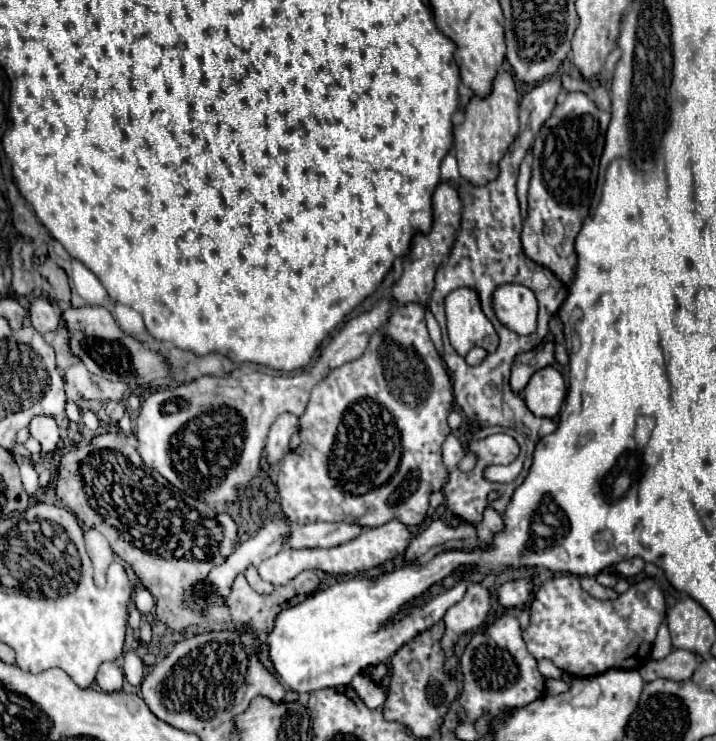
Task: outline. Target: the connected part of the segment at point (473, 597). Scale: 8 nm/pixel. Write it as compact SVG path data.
M472 582L464 594L464 598L448 608L444 616L446 632L440 640L440 646L444 650L450 650L460 636L466 632L480 630L488 618L488 612L492 608L492 596L490 590L482 586L482 582Z

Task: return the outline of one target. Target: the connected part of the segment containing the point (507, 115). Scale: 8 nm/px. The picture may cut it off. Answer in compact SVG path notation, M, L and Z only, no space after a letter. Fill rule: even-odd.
M498 72L488 96L472 96L464 122L454 128L454 148L460 176L474 186L484 186L498 176L498 162L518 132L518 92L508 72Z

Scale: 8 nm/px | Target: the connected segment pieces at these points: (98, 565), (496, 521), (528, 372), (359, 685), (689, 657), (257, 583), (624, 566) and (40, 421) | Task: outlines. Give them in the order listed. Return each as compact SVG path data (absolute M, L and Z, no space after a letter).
M86 530L86 552L94 564L94 580L98 586L104 586L106 580L106 568L116 560L108 540L98 530Z
M486 508L484 520L476 526L476 530L478 530L480 542L486 544L486 546L492 546L494 536L504 530L504 520L502 520L502 516L498 512L494 512L492 508Z
M546 342L542 348L538 350L532 350L532 352L526 352L526 354L520 354L516 360L514 360L514 366L512 366L512 378L510 378L510 384L512 384L512 390L518 394L524 390L524 386L528 384L530 376L536 372L536 370L542 370L546 366L552 366L556 362L554 358L554 342Z
M360 672L352 678L350 686L356 690L356 694L360 696L360 700L370 708L370 710L376 710L384 704L386 700L386 688L378 682L374 682L366 672Z
M672 650L662 660L648 660L640 674L644 682L652 682L656 678L670 678L670 680L688 680L696 670L698 658L694 652L688 650Z
M248 568L248 572L246 572L244 576L246 576L248 584L250 584L258 594L270 594L270 592L274 590L274 586L272 586L270 582L264 582L264 580L260 578L260 574L256 572L256 568Z
M642 558L622 560L622 562L618 562L618 564L614 564L614 566L612 566L612 572L622 574L622 576L626 576L626 578L636 576L636 574L640 574L642 570L644 570L644 560L642 560Z
M34 416L28 430L30 430L30 436L40 442L44 452L52 452L60 442L58 424L52 416Z

